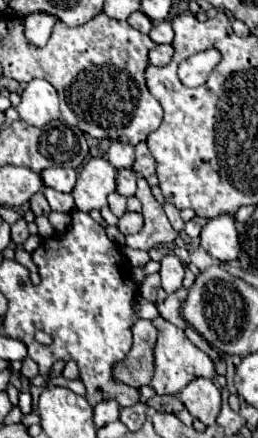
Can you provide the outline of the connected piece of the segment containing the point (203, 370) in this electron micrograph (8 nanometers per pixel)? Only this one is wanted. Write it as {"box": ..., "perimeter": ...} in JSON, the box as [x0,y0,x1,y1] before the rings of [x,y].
{"box":[150,317,216,395],"perimeter":[[[156,317],[152,323],[156,323],[158,339],[156,339],[156,347],[154,347],[154,375],[152,375],[150,387],[158,395],[178,395],[192,379],[196,379],[196,377],[208,377],[210,379],[216,375],[212,359],[204,351],[200,351],[184,335],[182,329],[178,329],[170,321],[166,321],[164,317]]]}

